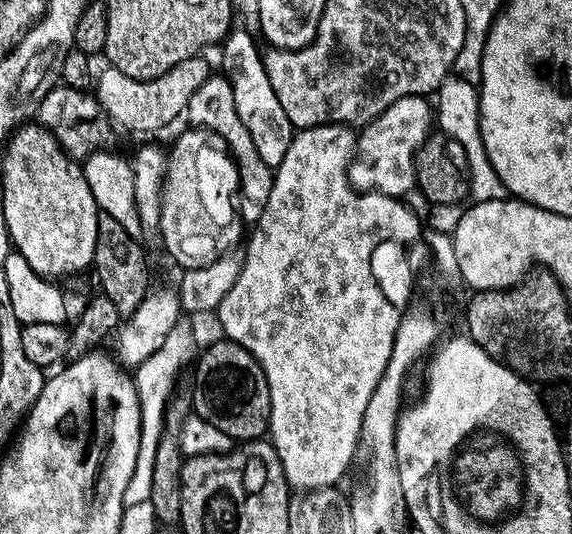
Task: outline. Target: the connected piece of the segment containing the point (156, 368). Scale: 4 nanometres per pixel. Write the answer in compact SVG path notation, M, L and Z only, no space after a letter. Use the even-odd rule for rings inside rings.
M179 323L166 335L162 347L159 347L146 361L138 365L133 372L133 383L139 399L140 433L138 459L135 461L134 473L131 474L130 482L123 493L125 507L149 499L151 478L154 475L155 450L158 449L158 441L161 440L161 434L164 431L165 409L175 394L178 385L176 379L182 367L186 364L189 366L193 362L197 351L198 346L196 347L193 335L184 328L183 324Z

